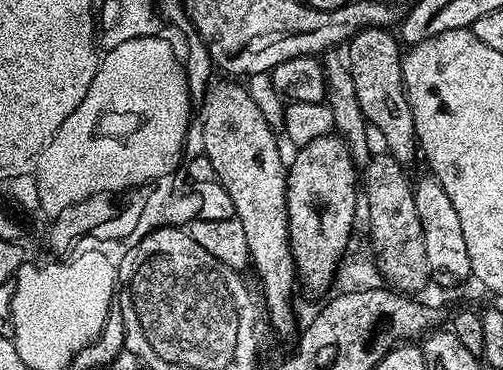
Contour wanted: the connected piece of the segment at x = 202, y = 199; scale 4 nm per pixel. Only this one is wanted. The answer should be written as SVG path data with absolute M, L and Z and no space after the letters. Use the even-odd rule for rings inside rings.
M179 155L175 158L175 163L163 174L142 179L143 191L139 191L139 195L135 195L135 191L123 191L123 199L119 199L119 203L127 203L127 207L115 207L115 211L123 211L123 219L127 219L127 227L123 227L123 231L127 231L127 235L113 233L113 237L117 237L117 243L119 239L123 239L123 249L129 255L135 251L145 236L159 227L185 227L199 216L207 217L212 214L213 176L210 168L204 167L202 162L199 163L191 163L186 169L187 159ZM155 179L163 179L167 187L147 187L147 183L155 183ZM167 203L171 203L171 207L167 207ZM159 207L163 207L163 211L159 211Z

